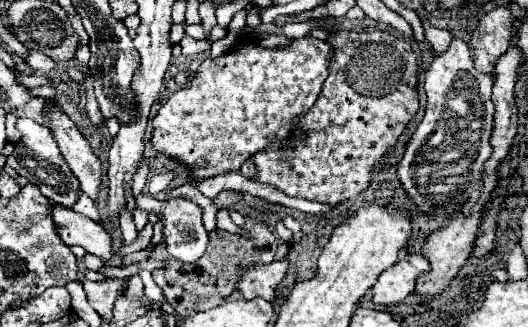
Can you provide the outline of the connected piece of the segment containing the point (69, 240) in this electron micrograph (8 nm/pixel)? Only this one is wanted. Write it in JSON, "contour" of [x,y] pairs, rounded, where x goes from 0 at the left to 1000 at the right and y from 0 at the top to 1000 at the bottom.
{"contour":[[[98,624],[98,636],[106,709],[114,709],[114,728],[125,752],[148,746],[193,795],[212,789],[212,728],[186,679],[140,648],[136,636],[106,636],[106,624]]]}

